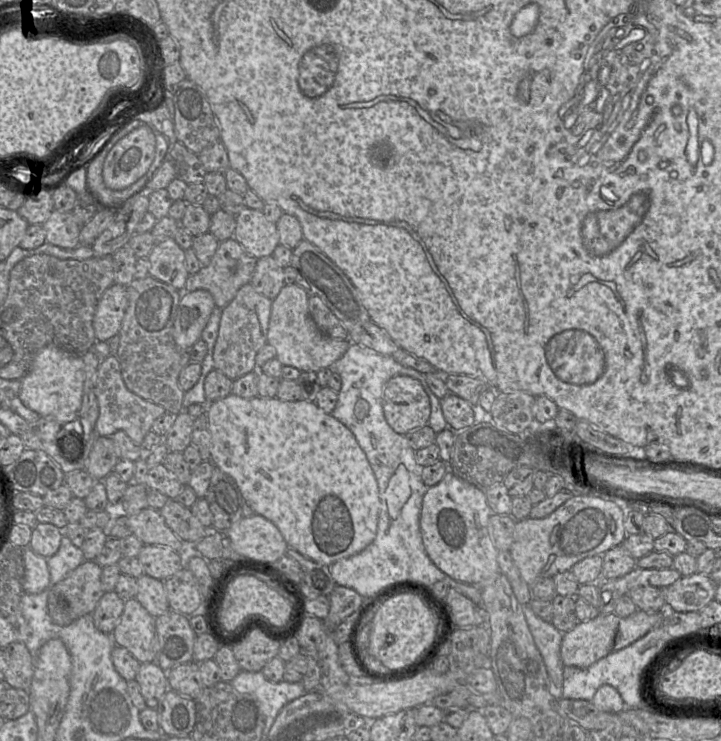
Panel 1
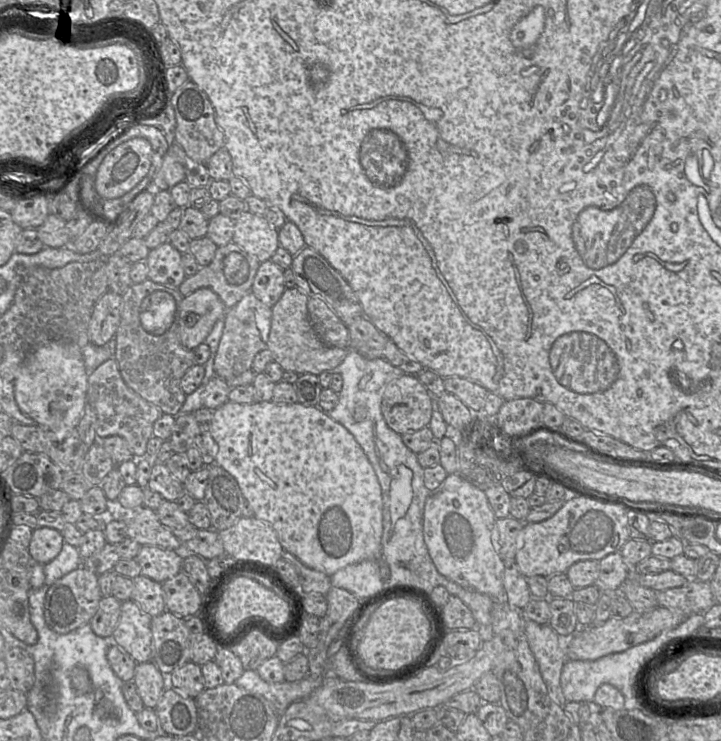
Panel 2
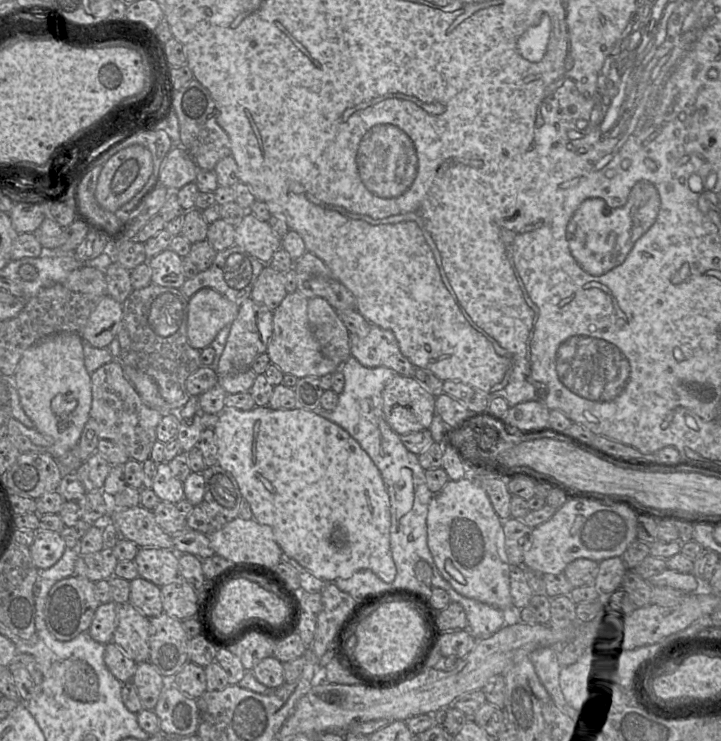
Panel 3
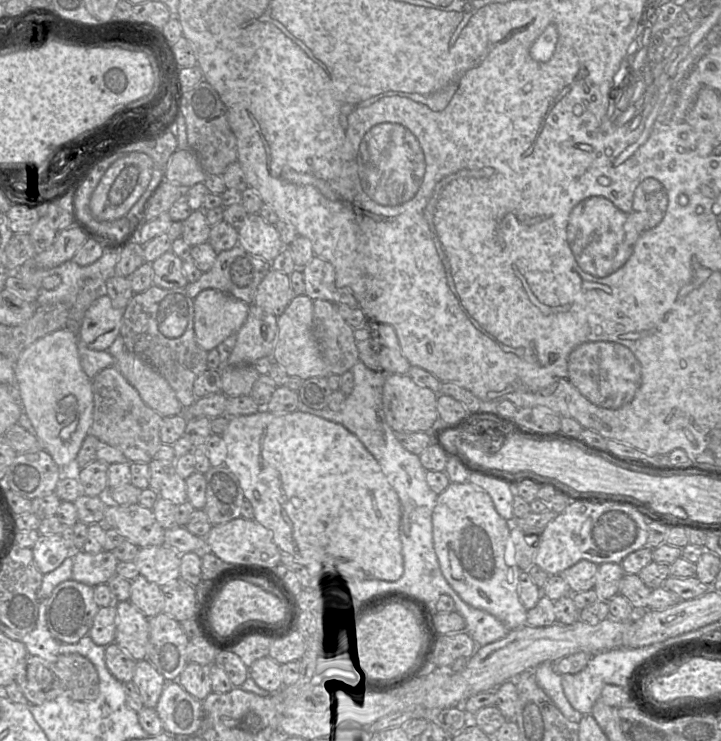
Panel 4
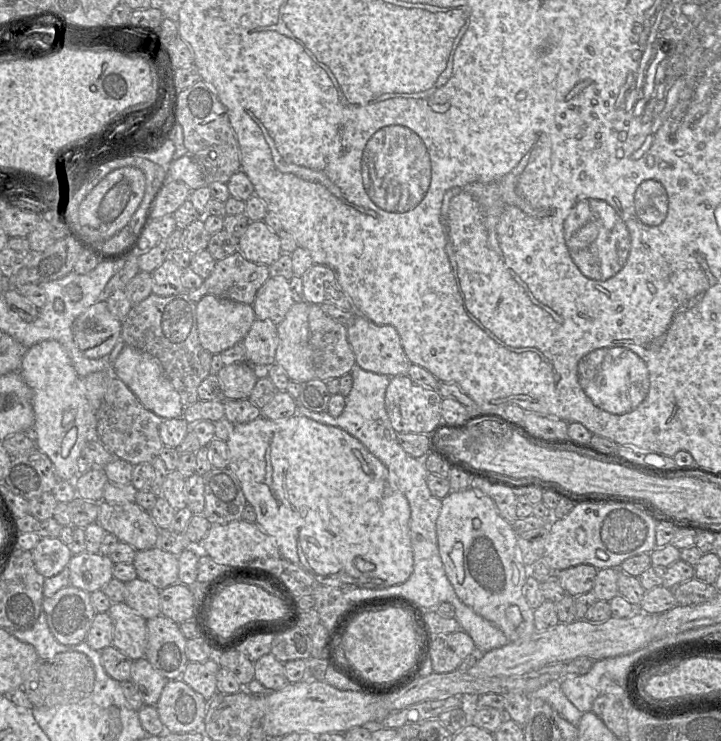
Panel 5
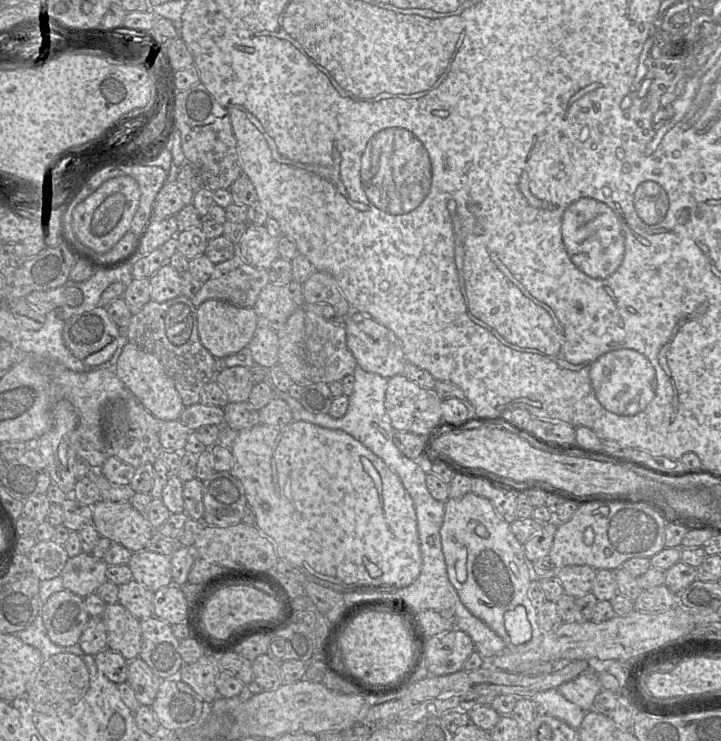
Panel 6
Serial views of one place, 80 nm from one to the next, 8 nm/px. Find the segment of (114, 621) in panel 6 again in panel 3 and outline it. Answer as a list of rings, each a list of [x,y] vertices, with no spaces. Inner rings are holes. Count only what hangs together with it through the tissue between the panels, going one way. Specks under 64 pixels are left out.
[[[131,603],[118,606],[114,642],[135,663],[149,661],[150,619]]]

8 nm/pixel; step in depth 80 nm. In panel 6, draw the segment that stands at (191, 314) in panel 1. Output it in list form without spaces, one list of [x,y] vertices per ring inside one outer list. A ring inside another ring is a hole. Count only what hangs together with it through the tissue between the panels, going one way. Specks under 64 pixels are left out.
[[[209,299],[197,308],[197,327],[203,346],[215,358],[226,358],[248,346],[258,327],[258,317],[253,307],[244,308],[226,301]]]

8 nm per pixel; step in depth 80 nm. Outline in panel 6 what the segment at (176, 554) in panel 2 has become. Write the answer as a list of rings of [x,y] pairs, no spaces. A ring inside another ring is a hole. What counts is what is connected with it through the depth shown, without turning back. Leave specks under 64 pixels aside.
[[[142,550],[132,553],[128,566],[133,579],[152,592],[173,584],[171,556]]]

